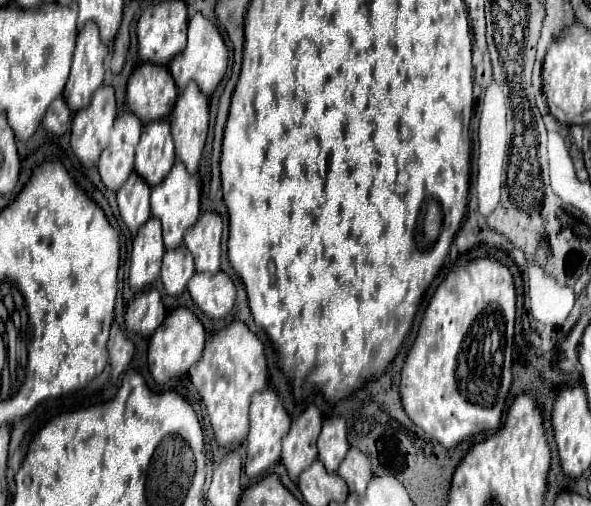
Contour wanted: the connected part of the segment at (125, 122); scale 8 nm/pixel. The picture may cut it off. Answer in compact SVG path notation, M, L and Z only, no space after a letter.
M120 114L112 128L112 140L108 150L102 152L98 172L106 188L118 190L134 170L134 150L140 142L142 122L134 114Z

